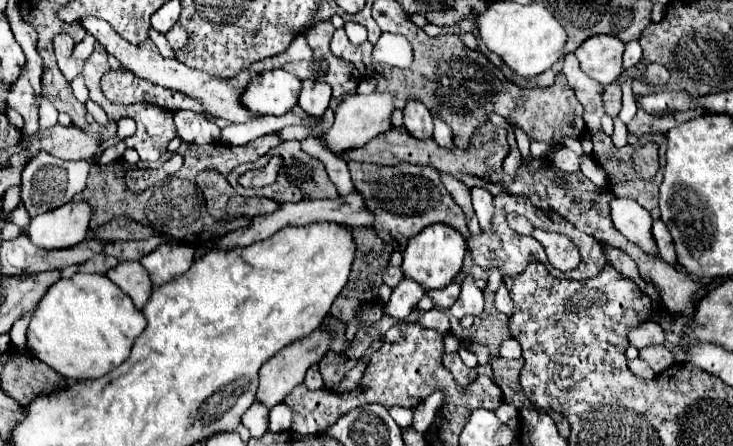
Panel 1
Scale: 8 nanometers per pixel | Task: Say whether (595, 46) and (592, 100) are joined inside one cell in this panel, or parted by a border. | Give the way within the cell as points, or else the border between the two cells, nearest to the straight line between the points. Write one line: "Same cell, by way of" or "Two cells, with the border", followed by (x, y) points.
Two cells, with the border (575, 52), (582, 71), (588, 77), (594, 79), (594, 81), (605, 86)

